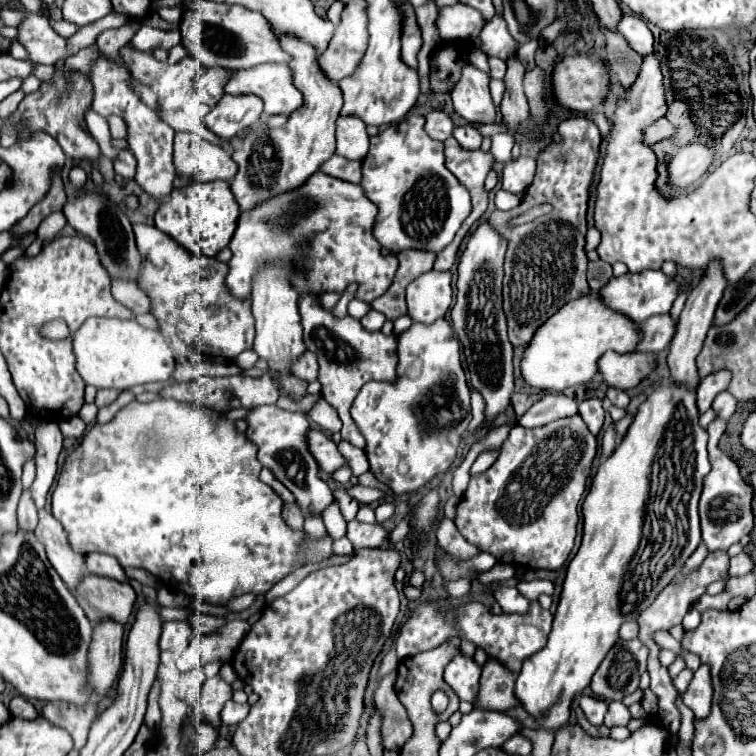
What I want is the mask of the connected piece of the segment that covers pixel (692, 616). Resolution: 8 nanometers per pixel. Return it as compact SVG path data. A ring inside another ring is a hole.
M692 607L689 612L685 615L682 625L685 630L693 630L693 628L697 628L701 621L701 614Z

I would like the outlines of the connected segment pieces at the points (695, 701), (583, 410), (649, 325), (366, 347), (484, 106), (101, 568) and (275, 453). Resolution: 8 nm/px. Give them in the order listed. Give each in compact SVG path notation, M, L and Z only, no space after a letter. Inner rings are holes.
M705 664L695 672L683 702L693 710L695 720L705 720L711 714L711 672Z
M589 398L589 400L581 402L579 404L579 414L585 420L587 428L591 430L591 434L597 436L601 426L603 426L603 418L605 418L605 410L601 408L601 400L599 398Z
M671 314L651 316L639 326L643 340L637 346L639 352L663 352L671 344L671 336L675 336L675 318Z
M317 294L299 296L299 314L303 324L303 340L307 350L311 350L319 360L319 382L323 386L321 394L339 412L343 422L343 440L363 448L363 434L359 432L355 420L351 418L351 404L359 394L359 388L371 380L395 382L397 378L397 340L395 336L383 336L381 332L369 332L353 316L335 316L333 310L321 306Z
M475 66L463 68L451 98L455 112L471 124L493 124L497 120L497 108L489 94L489 76Z
M91 552L85 556L85 568L89 574L97 574L97 576L105 576L117 582L125 580L125 572L119 564L119 560L115 560L113 556L107 554L99 554L99 552Z
M255 406L249 410L245 420L245 436L259 448L257 460L261 462L261 466L269 468L273 476L295 494L303 514L323 512L323 508L333 502L333 492L327 486L327 482L319 478L319 464L307 448L307 432L311 430L307 416L299 412L287 412L277 406Z

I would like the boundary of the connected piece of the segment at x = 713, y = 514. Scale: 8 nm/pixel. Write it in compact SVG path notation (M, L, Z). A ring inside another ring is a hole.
M715 418L707 432L709 432L709 462L711 462L711 472L705 478L703 484L703 494L699 500L699 514L701 514L701 534L703 542L713 550L727 550L735 542L739 542L743 536L747 536L753 530L753 510L751 510L751 498L753 498L753 488L743 480L739 474L739 466L725 456L719 450L719 438L725 432L727 422L721 418Z

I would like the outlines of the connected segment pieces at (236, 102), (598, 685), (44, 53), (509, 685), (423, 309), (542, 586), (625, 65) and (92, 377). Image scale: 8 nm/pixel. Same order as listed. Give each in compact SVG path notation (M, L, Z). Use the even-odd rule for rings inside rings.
M225 94L217 106L207 114L207 128L219 136L223 142L229 142L233 136L251 128L263 114L261 98L247 96L231 96Z
M619 640L591 680L591 690L605 702L623 700L639 686L639 676L645 672L647 648L635 640Z
M27 14L25 22L19 26L19 42L27 48L29 60L37 64L55 66L71 56L67 52L67 40L49 26L45 16Z
M487 658L481 674L479 702L475 706L499 712L517 706L519 702L513 694L513 686L515 686L515 674L511 674L511 670L505 670L503 664L499 664L499 660Z
M429 270L407 286L407 314L413 322L433 324L443 318L453 300L451 274Z
M521 580L517 584L517 590L527 596L527 600L537 600L539 594L553 594L553 582L551 580Z
M601 28L601 32L607 36L607 62L609 62L611 70L619 76L621 86L627 90L629 84L637 80L643 58L639 54L631 52L629 44L623 40L621 34L613 34L605 28Z
M89 318L73 336L77 370L87 384L95 388L127 390L147 382L167 382L175 370L175 358L169 340L161 330L143 328L137 320Z

